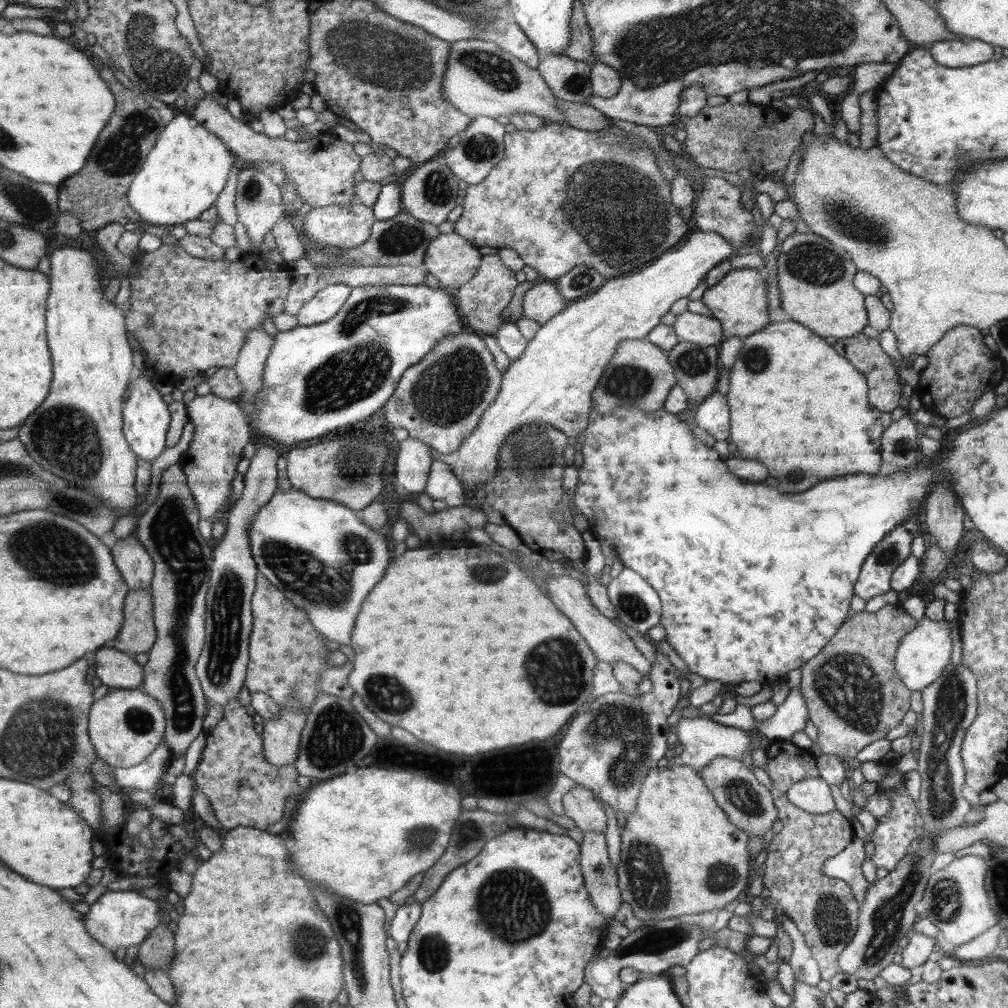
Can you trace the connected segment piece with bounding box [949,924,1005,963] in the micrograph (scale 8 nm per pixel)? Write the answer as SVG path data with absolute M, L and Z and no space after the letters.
M996 924L986 932L976 936L976 938L970 939L970 941L954 946L950 953L955 958L957 963L963 960L982 959L987 956L993 956L996 950L999 950L998 940L1002 930L1005 927L1000 924Z

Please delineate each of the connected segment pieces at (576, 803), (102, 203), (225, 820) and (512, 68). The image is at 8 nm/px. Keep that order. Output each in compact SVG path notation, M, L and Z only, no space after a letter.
M580 785L572 788L563 798L564 817L570 818L576 825L579 835L596 832L604 835L607 832L607 815L595 800L596 796Z
M102 61L96 62L102 64L100 76L112 91L116 108L82 170L58 185L59 212L74 214L82 231L98 230L108 223L125 225L139 220L140 216L128 204L128 189L167 124L156 108L150 106L142 96L124 87L108 66L104 66Z
M237 697L230 698L230 701L223 706L223 711L222 719L214 728L208 730L209 734L206 737L205 748L196 769L192 772L192 778L195 781L196 788L210 801L210 810L216 815L220 826L223 827L223 832L230 831L236 826L246 826L266 831L268 826L281 823L288 796L302 796L305 792L296 782L299 772L293 764L275 766L267 762L263 754L263 740L253 728L254 719L248 714L246 707L242 706Z
M468 39L451 43L443 78L442 98L470 119L482 115L496 119L514 113L532 113L548 122L568 124L556 104L558 98L552 94L540 72L490 40Z

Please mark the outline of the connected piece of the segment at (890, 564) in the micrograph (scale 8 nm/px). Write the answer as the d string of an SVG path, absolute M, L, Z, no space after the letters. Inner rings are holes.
M914 517L908 518L909 524L900 524L890 530L890 534L886 534L864 560L854 593L866 602L891 590L890 580L894 569L911 555L914 532L910 523L914 520Z

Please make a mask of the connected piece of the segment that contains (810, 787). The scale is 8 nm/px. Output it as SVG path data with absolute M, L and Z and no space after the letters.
M819 777L796 782L787 793L788 801L811 814L827 814L835 810L829 785Z

